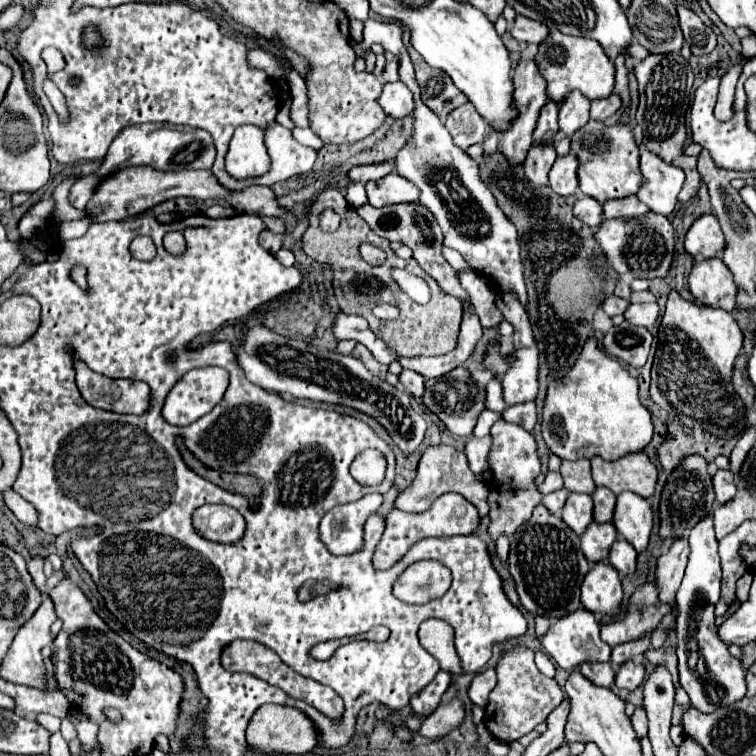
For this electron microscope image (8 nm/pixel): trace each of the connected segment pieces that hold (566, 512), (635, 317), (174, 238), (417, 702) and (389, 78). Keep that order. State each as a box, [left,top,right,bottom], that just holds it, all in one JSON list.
[[562,494,592,536],[624,302,660,328],[163,231,184,254],[409,670,452,718],[384,52,400,82]]

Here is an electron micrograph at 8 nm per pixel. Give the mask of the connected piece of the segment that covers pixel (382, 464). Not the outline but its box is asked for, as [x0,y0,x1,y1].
[350,450,386,486]

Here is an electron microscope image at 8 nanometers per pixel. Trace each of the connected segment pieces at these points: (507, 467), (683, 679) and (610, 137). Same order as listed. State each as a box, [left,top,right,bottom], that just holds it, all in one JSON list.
[[488,418,542,540],[676,514,746,714],[572,120,644,202]]

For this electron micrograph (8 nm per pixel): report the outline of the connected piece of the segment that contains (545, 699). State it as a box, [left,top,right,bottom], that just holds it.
[484,646,564,742]

